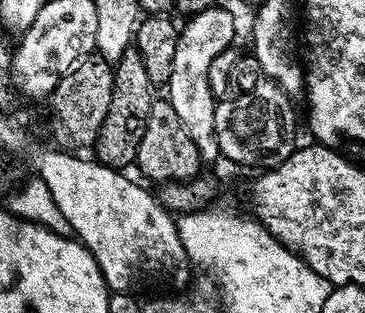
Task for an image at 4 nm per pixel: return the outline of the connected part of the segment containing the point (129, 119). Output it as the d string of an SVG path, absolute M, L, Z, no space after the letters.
M130 47L125 50L120 60L115 61L114 64L114 94L110 94L110 110L106 110L106 122L102 122L102 130L98 130L98 138L94 145L94 156L99 163L104 164L107 168L114 168L117 170L127 169L127 164L131 165L135 161L138 154L138 142L142 142L142 134L146 134L146 118L150 118L150 106L154 99L154 85L150 82L150 74L146 74L146 65L142 63L142 54L136 47Z

